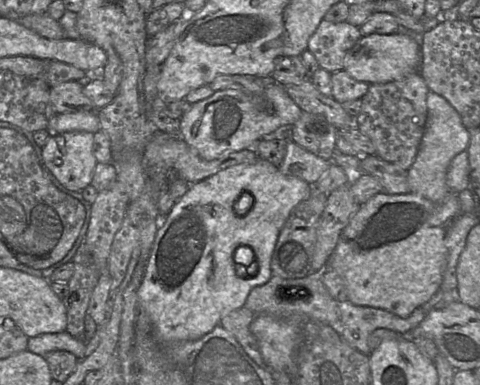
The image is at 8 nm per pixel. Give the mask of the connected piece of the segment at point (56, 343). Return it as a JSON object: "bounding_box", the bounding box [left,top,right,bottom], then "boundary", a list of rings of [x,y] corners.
{"bounding_box":[27,331,86,359],"boundary":[[[67,331],[46,333],[29,337],[27,350],[43,357],[50,351],[64,350],[80,359],[85,353],[86,342],[73,337]]]}

